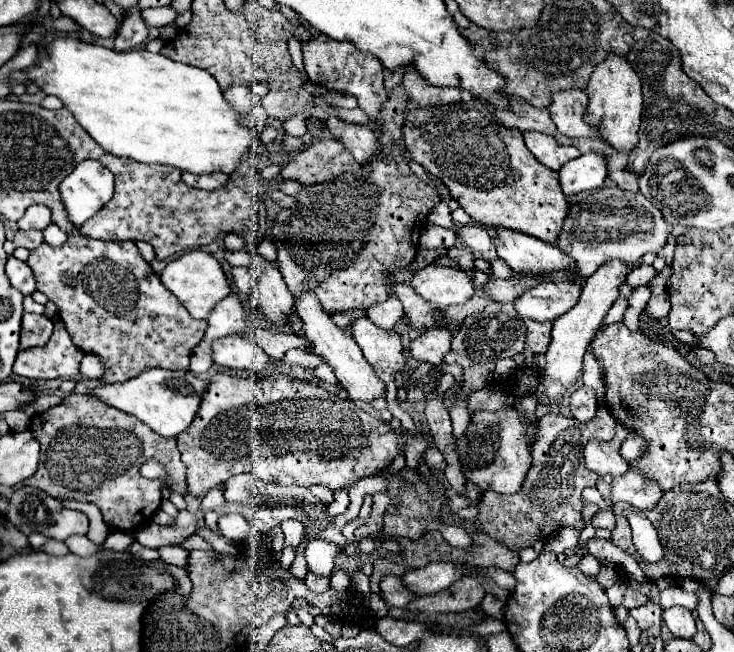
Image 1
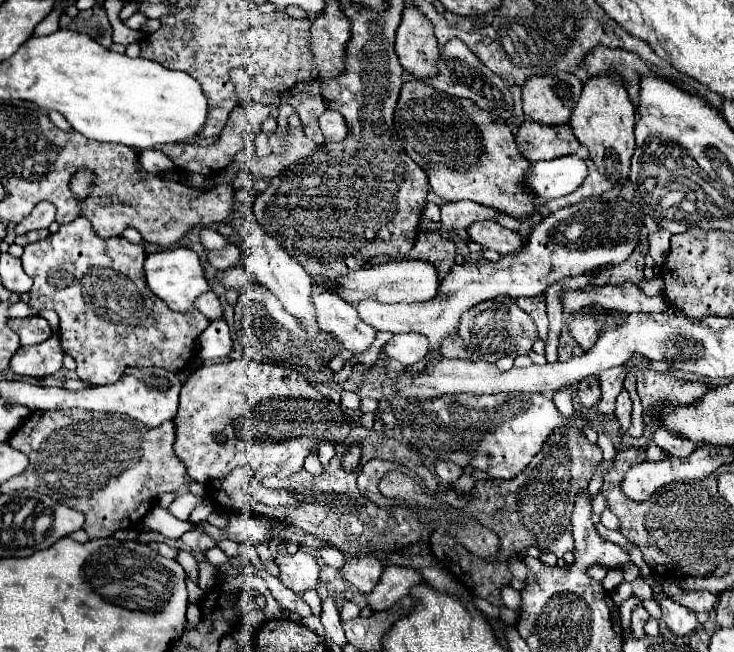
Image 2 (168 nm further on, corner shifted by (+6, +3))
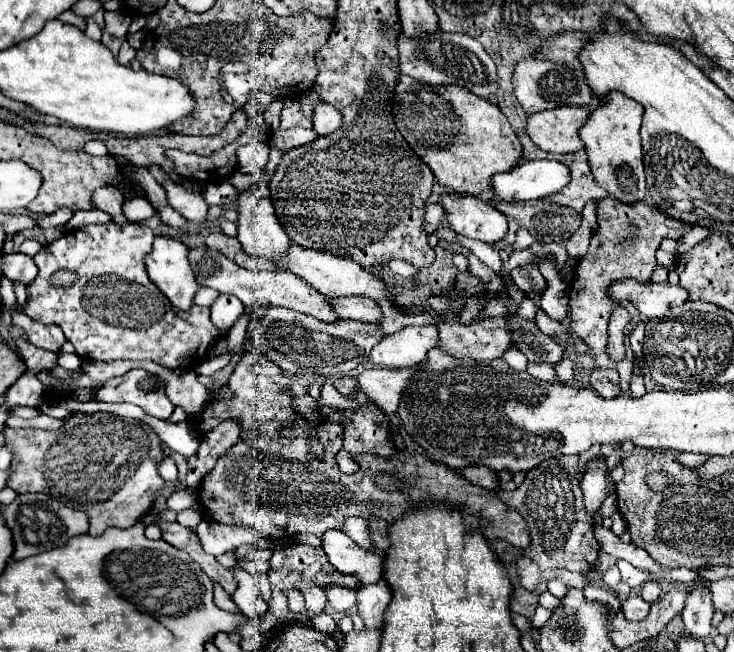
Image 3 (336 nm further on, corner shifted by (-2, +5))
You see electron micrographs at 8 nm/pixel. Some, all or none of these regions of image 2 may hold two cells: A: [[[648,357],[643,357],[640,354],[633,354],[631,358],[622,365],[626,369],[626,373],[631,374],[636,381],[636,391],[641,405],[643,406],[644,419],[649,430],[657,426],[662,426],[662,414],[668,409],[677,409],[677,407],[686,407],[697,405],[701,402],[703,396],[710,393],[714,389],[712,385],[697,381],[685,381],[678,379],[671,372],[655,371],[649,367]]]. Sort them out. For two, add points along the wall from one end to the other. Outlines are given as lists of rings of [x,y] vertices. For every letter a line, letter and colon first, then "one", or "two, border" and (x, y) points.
A: one

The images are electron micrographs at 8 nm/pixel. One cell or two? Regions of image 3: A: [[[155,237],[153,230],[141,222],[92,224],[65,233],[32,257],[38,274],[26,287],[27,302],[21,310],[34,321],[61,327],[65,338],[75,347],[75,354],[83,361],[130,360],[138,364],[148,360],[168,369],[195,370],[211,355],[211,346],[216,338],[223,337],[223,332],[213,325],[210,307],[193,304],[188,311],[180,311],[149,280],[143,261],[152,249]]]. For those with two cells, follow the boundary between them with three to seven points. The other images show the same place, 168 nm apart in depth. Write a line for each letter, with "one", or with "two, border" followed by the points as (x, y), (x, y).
A: one

